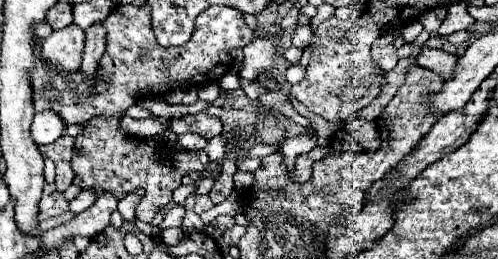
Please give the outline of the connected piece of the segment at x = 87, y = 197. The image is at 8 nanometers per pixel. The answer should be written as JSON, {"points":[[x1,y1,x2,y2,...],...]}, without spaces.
{"points":[[92,189,90,191,82,191,74,201,70,201,70,211,74,213,74,215,78,215,78,213,82,213,84,209,88,209,94,201,96,201,96,193,92,193]]}

